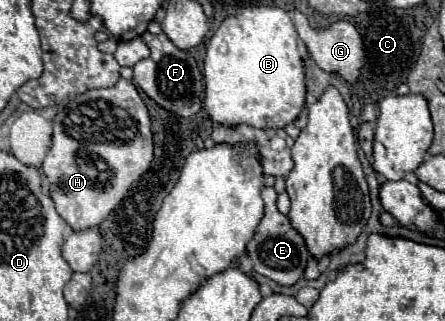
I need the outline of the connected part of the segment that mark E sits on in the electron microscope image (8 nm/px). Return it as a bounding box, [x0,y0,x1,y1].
[248,187,310,287]

